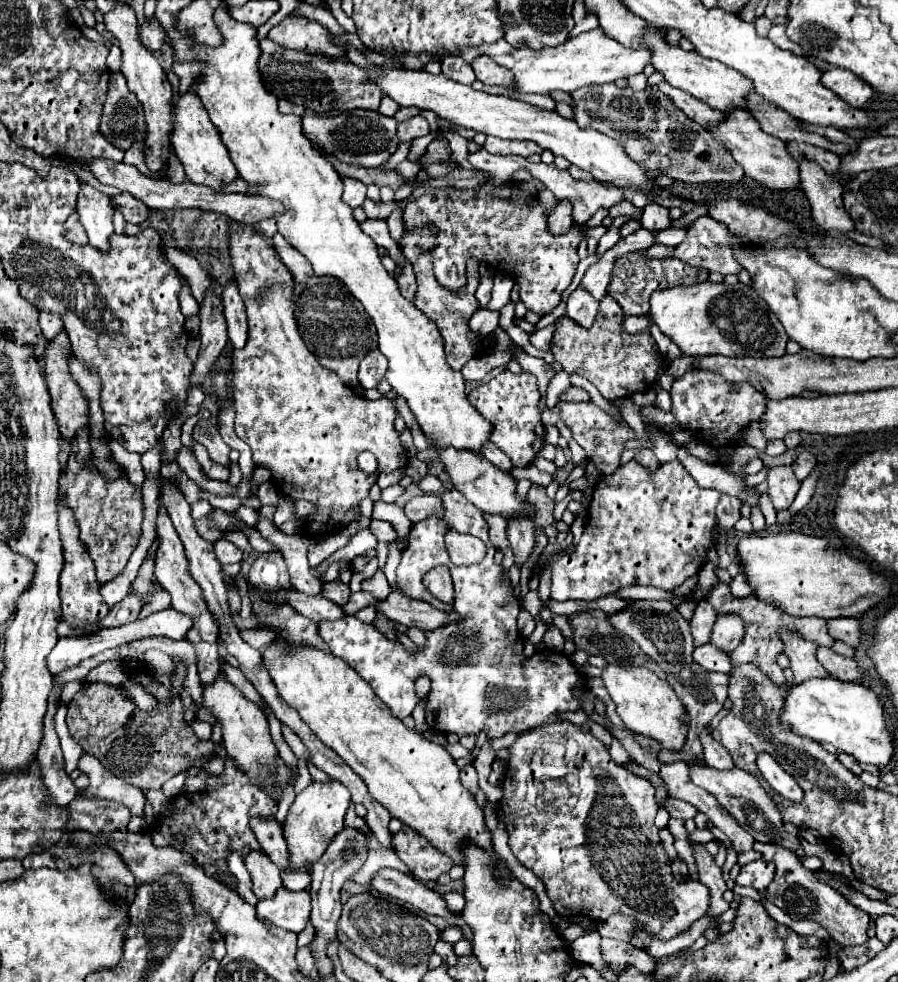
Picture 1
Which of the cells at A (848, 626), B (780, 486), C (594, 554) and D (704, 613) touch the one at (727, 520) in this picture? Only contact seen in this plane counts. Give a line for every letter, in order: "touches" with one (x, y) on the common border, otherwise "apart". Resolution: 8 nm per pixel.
A: apart
B: apart
C: touches (715, 510)
D: apart

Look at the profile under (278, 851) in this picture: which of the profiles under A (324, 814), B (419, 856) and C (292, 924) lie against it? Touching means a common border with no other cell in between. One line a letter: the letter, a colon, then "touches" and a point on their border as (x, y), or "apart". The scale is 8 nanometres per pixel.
A: touches (286, 845)
B: apart
C: apart

